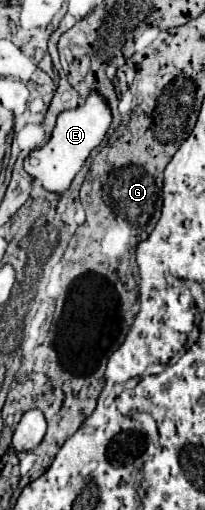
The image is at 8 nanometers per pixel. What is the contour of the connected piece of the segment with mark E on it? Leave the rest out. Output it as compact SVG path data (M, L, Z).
M91 91L81 105L59 113L49 141L25 157L25 161L23 161L25 171L33 179L41 181L41 185L47 191L63 193L71 185L71 181L79 173L79 169L83 167L89 153L105 139L111 121L113 121L113 117L111 117L107 99L99 91Z

